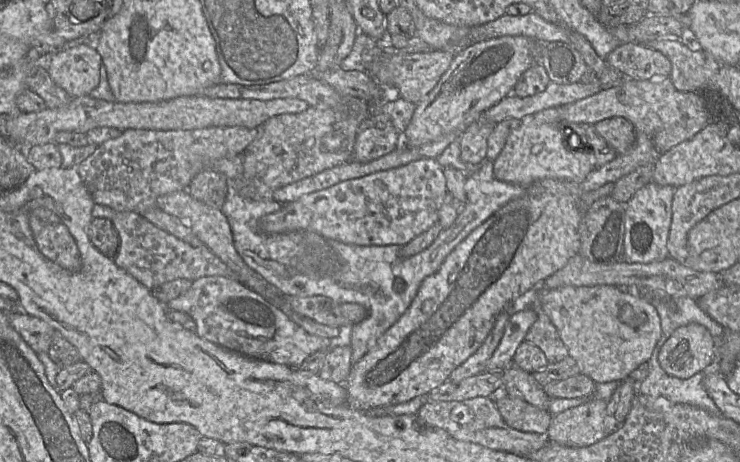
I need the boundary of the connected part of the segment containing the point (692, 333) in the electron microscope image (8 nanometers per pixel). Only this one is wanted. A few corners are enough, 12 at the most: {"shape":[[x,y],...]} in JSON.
{"shape":[[698,323],[677,328],[658,354],[669,375],[710,369],[714,338]]}

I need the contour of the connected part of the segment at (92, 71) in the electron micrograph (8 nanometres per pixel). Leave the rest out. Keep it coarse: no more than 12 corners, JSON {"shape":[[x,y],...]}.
{"shape":[[91,42],[46,58],[53,81],[72,98],[99,84],[102,58]]}

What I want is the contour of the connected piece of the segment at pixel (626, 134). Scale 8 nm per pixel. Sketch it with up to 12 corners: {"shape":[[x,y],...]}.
{"shape":[[623,117],[594,128],[617,155],[635,142],[636,130]]}

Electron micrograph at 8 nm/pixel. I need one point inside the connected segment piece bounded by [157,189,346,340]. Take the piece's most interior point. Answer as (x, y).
(210, 225)

